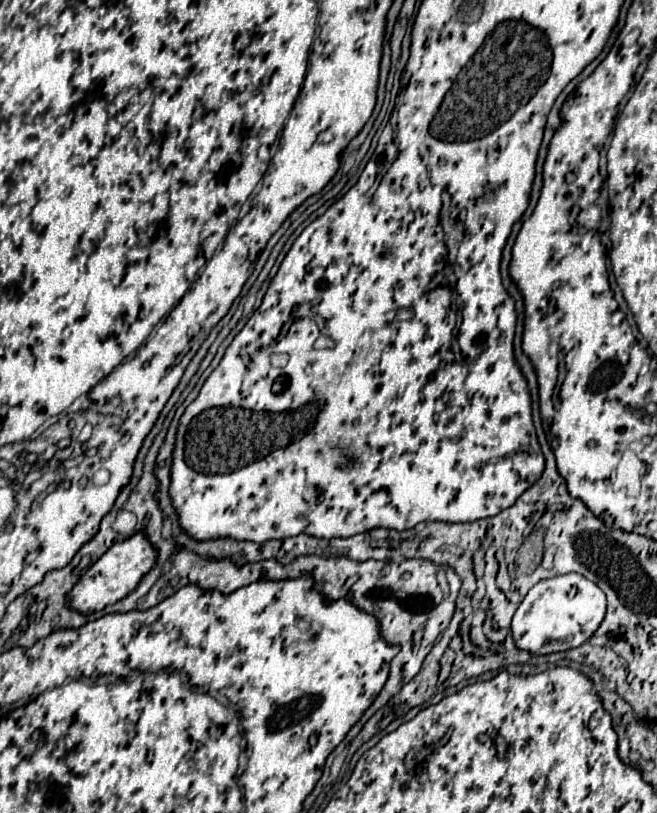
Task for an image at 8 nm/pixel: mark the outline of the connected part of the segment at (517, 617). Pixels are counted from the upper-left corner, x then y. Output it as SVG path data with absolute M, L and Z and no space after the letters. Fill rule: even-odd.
M572 572L538 582L518 606L512 618L516 646L532 654L552 654L584 644L600 626L606 614L604 592L586 576ZM544 596L552 596L548 602ZM564 598L564 600L562 600Z

